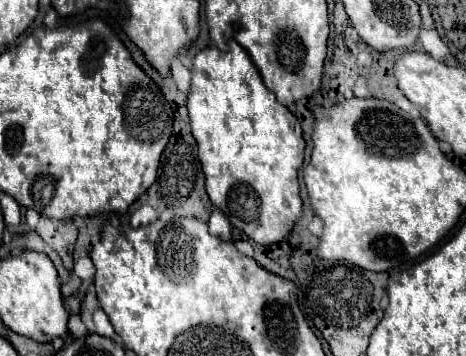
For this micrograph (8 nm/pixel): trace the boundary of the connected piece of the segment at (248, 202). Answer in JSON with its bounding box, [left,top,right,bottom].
[187,40,305,244]

